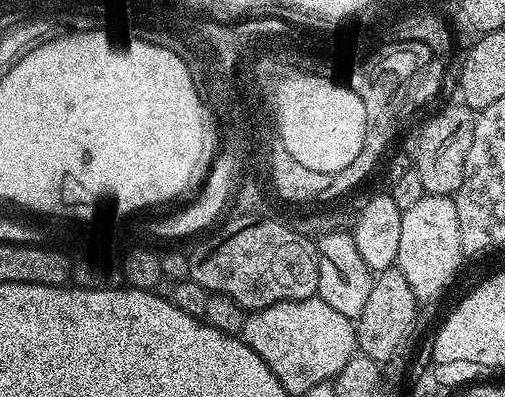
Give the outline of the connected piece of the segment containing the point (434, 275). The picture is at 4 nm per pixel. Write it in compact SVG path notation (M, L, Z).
M426 194L401 215L399 228L399 256L396 269L407 276L407 284L418 300L437 298L453 282L461 266L463 251L459 240L459 216L448 194Z

